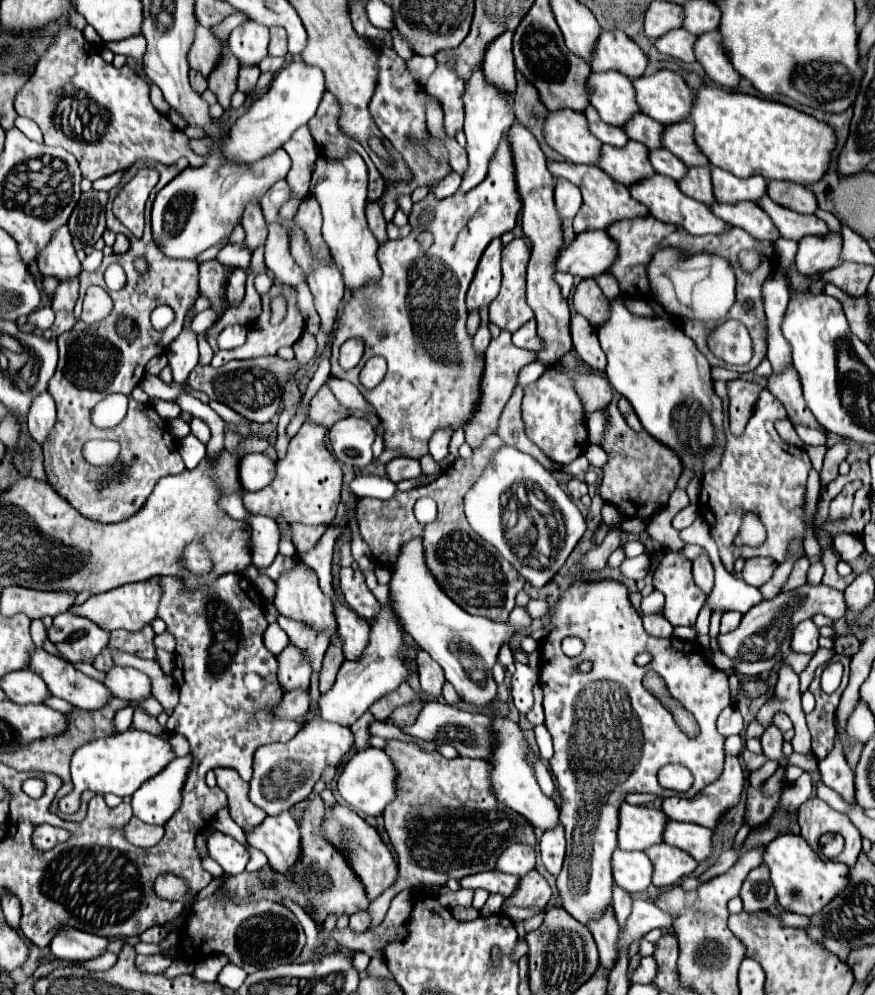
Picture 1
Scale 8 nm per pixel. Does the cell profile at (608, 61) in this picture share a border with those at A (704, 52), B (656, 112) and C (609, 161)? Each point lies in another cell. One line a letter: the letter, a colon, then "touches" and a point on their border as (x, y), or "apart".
A: apart
B: touches (640, 76)
C: apart

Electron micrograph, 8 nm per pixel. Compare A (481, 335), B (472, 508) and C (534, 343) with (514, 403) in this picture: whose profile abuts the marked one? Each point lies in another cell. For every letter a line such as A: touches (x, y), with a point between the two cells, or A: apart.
A: apart
B: touches (531, 456)
C: apart

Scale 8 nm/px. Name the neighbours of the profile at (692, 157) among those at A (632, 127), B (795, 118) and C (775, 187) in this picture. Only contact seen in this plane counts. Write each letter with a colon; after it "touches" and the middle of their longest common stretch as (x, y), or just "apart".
A: touches (660, 136)
B: touches (696, 144)
C: apart

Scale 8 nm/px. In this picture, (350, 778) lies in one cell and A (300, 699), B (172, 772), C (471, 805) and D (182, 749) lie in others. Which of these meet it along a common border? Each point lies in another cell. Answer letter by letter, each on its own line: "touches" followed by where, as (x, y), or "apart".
A: apart
B: apart
C: touches (395, 778)
D: apart

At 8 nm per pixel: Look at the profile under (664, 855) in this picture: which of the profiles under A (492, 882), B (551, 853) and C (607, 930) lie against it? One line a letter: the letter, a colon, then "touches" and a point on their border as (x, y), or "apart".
A: apart
B: apart
C: apart

